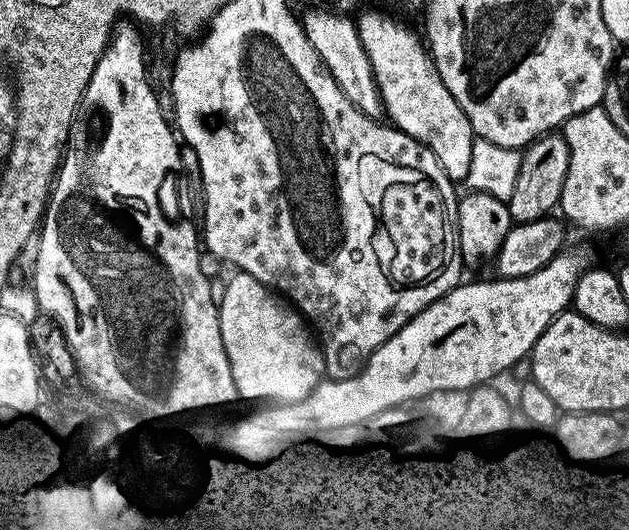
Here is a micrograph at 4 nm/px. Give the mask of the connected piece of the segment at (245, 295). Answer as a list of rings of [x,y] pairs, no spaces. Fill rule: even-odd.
[[[240,271],[232,275],[226,280],[223,303],[217,314],[238,398],[242,402],[300,405],[325,377],[325,354],[320,344],[305,318],[286,298],[251,275]]]

